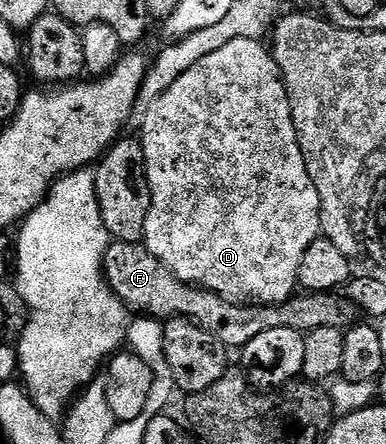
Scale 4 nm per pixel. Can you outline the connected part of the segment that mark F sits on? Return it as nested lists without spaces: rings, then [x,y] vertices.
[[[112,243],[107,250],[107,257],[103,259],[103,275],[107,278],[108,286],[115,291],[115,296],[121,298],[128,309],[162,322],[176,318],[189,320],[216,336],[228,350],[242,350],[249,342],[253,342],[253,338],[257,338],[257,334],[265,334],[265,330],[288,328],[306,334],[318,328],[346,330],[354,328],[357,323],[355,304],[346,295],[335,292],[307,292],[296,294],[283,304],[255,302],[248,306],[219,296],[208,288],[186,284],[147,249],[146,243]]]

